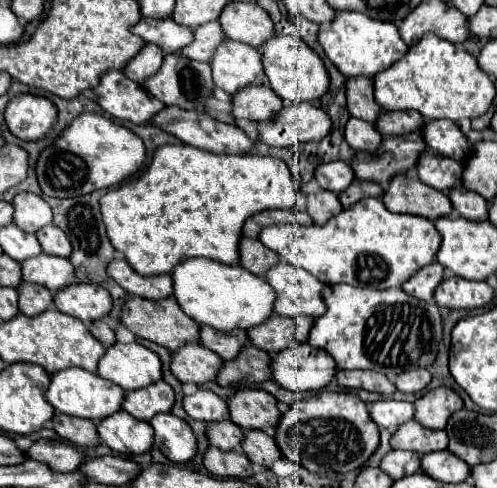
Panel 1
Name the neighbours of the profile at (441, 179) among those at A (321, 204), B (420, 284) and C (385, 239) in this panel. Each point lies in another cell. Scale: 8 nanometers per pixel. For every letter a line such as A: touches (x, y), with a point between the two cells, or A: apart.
A: apart
B: apart
C: apart

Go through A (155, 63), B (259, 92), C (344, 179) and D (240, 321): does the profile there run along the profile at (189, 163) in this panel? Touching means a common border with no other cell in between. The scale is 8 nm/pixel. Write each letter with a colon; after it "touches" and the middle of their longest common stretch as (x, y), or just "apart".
A: apart
B: apart
C: apart
D: touches (205, 258)

